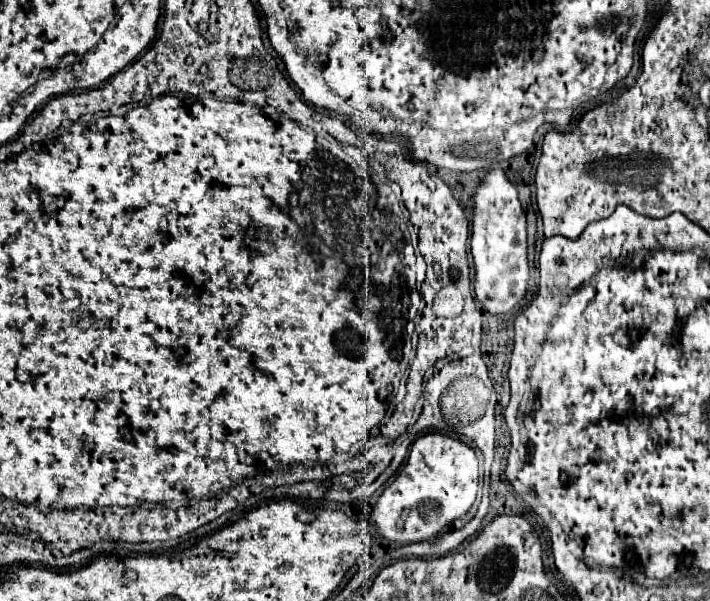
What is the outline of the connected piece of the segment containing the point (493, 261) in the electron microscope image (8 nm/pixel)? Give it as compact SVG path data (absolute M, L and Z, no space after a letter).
M496 169L490 171L476 195L474 195L474 225L472 225L472 239L470 239L474 265L476 265L476 297L482 303L482 307L492 315L502 315L514 309L514 305L526 295L528 287L528 259L526 259L526 215L522 211L522 205L518 201L516 187L506 179L504 171Z

